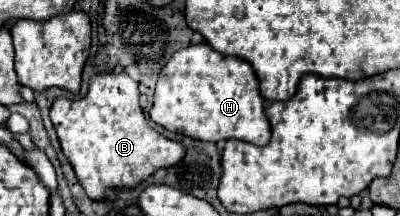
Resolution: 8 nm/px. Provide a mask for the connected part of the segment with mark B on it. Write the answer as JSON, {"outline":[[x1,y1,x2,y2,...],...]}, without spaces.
{"outline":[[126,72,94,74,88,94,80,100,58,98,50,108,60,146,82,188,92,200,102,200,106,188,132,188,154,170,174,166,184,156,180,142,168,140,146,122,138,104,138,82]]}

